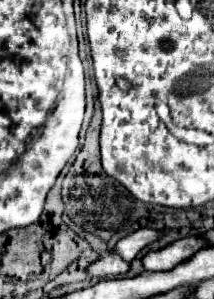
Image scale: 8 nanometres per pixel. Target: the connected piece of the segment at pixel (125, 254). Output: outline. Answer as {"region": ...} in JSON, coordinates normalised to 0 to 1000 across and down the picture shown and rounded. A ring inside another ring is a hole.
{"region":[[[654,763],[598,789],[579,789],[570,803],[551,803],[551,816],[523,829],[523,843],[551,843],[589,876],[617,876],[636,863],[636,849],[701,816],[710,803],[729,803],[748,789],[738,769],[701,769],[701,763]]]}

